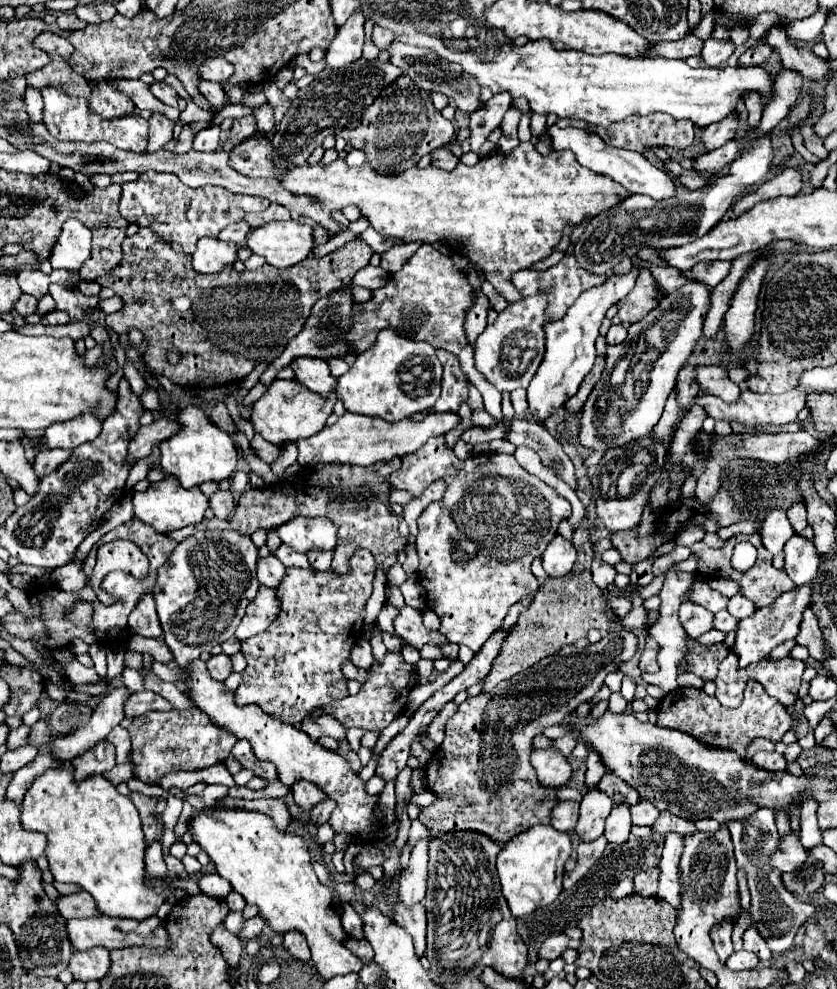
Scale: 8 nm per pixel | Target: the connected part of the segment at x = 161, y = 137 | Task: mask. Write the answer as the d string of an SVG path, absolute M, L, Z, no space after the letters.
M152 113L148 123L150 123L150 131L148 131L150 143L148 143L146 151L154 153L154 151L160 151L172 139L172 131L174 131L176 121L168 119L164 113Z

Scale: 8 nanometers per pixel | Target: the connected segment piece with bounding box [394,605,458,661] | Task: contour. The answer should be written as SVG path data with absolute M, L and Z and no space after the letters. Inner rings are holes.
M404 605L394 619L394 629L396 635L400 635L408 645L416 647L422 657L426 659L458 659L458 645L448 643L438 631L428 631L422 625L422 615L420 611Z

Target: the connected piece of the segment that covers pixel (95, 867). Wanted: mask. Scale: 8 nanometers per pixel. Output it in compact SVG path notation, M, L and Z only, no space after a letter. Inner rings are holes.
M60 767L58 771L46 771L40 775L22 801L20 825L26 831L38 831L48 837L46 857L50 863L50 871L60 883L74 883L88 891L96 899L96 907L102 915L108 917L128 917L128 919L148 919L154 917L160 905L166 901L166 885L162 877L146 877L144 853L146 841L138 811L130 797L120 795L114 785L96 775L96 779L84 779L84 783L72 781L72 769Z

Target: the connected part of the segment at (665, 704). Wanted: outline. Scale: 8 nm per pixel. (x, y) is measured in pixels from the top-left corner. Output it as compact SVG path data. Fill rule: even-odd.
M750 679L748 687L746 687L746 693L744 693L744 701L736 709L722 707L716 697L708 697L702 689L678 687L678 689L666 693L664 699L658 703L658 721L656 721L656 725L688 733L696 741L700 741L704 745L710 745L710 747L732 749L746 761L748 759L746 757L746 747L756 737L766 737L772 743L778 743L782 739L782 735L792 727L792 717L788 715L786 707L780 705L776 699L772 699L758 681Z

